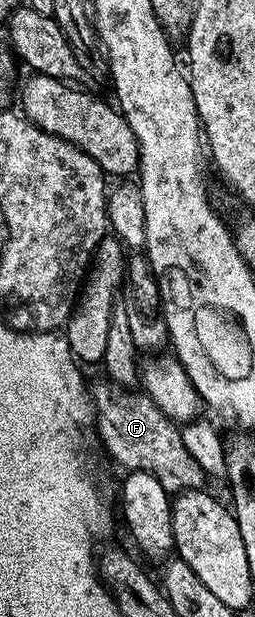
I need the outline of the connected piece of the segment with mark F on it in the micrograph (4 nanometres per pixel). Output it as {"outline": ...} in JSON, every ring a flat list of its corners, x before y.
{"outline":[[106,379,92,389,96,402,96,433,99,438,102,436,115,463,123,465,126,471,156,475,156,479,160,479,160,487,171,495,202,489,208,476,188,453,182,429,164,416,152,398,136,393]]}

